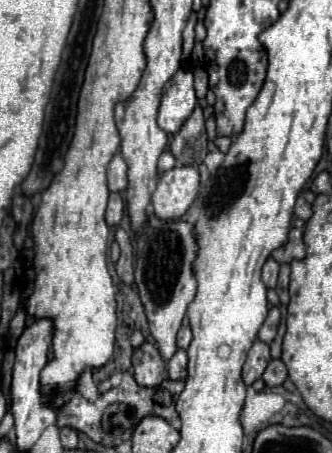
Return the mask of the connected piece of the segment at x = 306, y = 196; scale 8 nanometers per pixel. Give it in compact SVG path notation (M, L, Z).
M305 190L297 196L297 204L295 204L295 216L301 220L309 220L311 218L311 206L313 206L315 194L311 190Z

